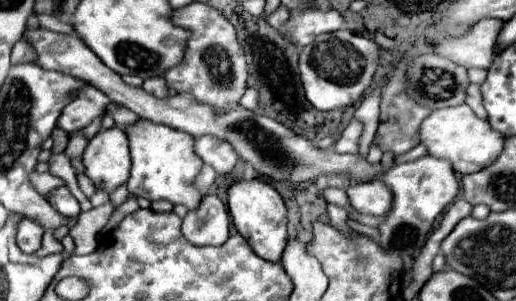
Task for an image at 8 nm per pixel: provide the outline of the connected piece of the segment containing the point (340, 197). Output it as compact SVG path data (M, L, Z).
M326 188L324 191L324 199L326 202L338 204L338 206L342 206L342 208L346 208L346 210L352 210L350 204L348 204L348 200L346 200L346 192L340 190L340 188Z

